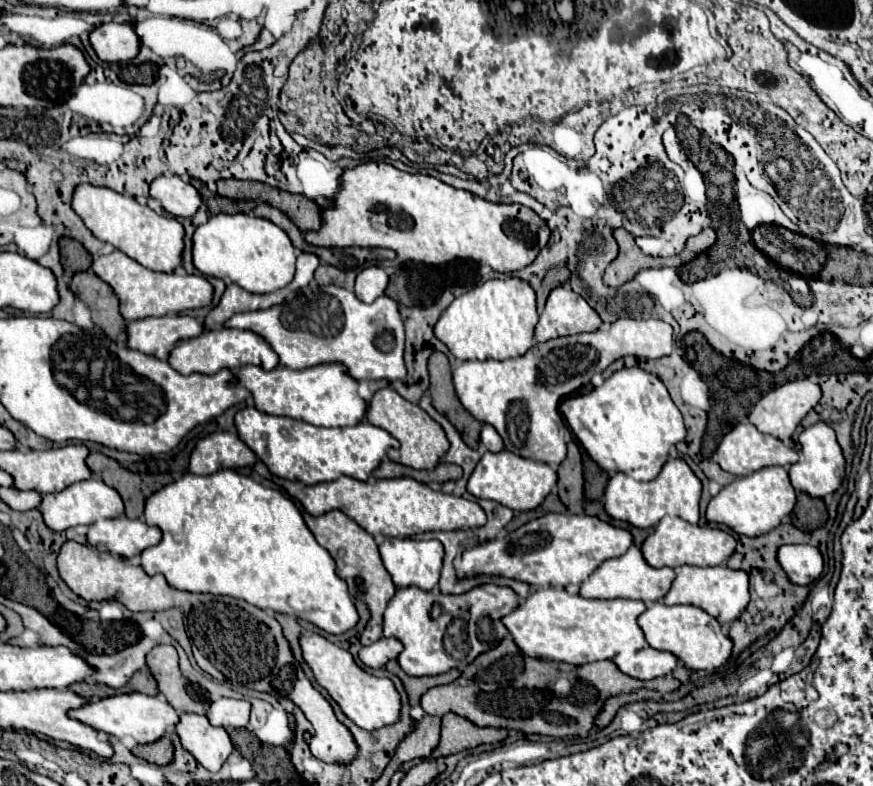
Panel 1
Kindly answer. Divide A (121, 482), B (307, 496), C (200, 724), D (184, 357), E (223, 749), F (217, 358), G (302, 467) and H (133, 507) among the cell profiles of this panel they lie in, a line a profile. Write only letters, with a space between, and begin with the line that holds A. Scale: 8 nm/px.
A H
B
C E
D F
G

